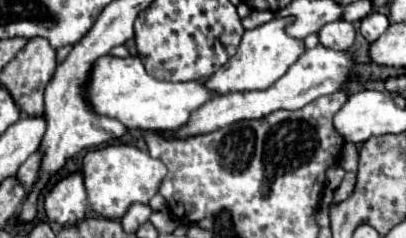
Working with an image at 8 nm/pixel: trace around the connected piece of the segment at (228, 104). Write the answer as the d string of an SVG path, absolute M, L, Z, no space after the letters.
M316 45L314 49L304 51L302 59L290 65L290 71L286 71L286 75L282 75L272 87L262 91L228 93L228 95L214 97L210 99L210 103L206 103L206 107L198 107L198 111L190 115L190 123L186 123L186 127L180 127L178 131L158 131L158 135L162 135L164 139L188 139L196 135L206 135L210 131L218 131L242 119L260 119L278 109L300 109L322 95L330 95L338 91L348 81L348 71L352 65L354 65L354 59L350 59L344 51L334 51L334 49Z

